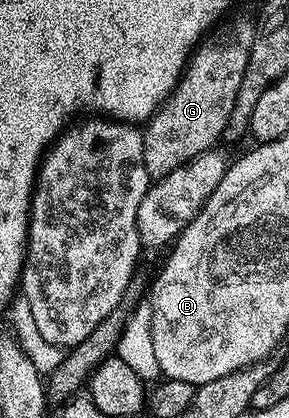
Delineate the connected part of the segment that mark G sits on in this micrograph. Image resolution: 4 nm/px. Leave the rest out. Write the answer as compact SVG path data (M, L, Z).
M231 17L221 20L197 44L188 64L184 66L179 83L172 86L172 94L143 126L142 159L149 178L170 175L170 171L182 167L207 149L217 148L223 138L250 60L251 44L254 43L258 26L255 20L252 22L248 17Z

